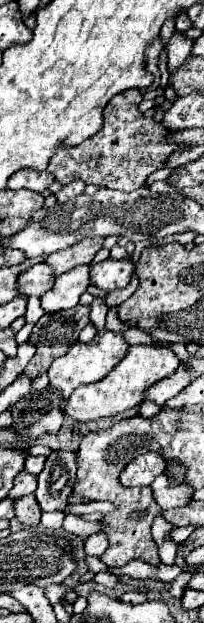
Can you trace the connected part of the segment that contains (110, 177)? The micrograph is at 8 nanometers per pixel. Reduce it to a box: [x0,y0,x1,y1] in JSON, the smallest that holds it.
[47,89,185,191]

